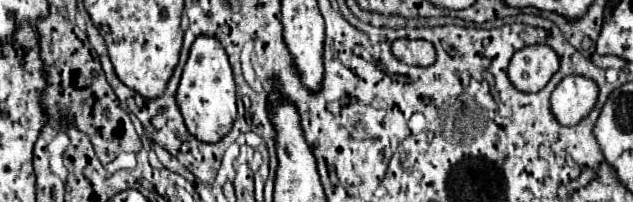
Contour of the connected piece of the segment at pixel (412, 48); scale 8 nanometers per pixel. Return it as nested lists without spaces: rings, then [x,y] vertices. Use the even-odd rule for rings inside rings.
[[[395,40],[391,52],[409,66],[431,66],[435,62],[435,48],[427,40]]]

